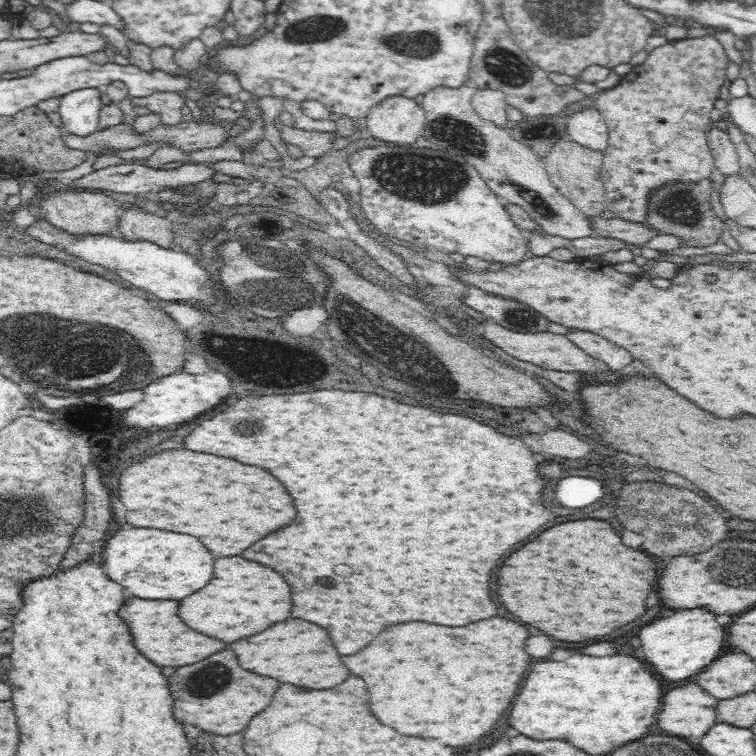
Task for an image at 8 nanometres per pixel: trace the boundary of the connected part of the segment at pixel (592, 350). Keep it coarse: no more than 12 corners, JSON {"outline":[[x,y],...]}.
{"outline":[[569,328],[564,337],[610,371],[629,370],[633,356],[598,334]]}

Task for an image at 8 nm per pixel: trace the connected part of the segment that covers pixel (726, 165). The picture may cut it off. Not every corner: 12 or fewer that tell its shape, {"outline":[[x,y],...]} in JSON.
{"outline":[[712,126],[708,144],[724,176],[739,174],[735,147],[724,130]]}

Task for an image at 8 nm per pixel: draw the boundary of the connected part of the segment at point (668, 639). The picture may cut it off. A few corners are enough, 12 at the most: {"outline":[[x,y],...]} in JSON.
{"outline":[[678,610],[638,628],[660,680],[690,680],[720,654],[714,616]]}

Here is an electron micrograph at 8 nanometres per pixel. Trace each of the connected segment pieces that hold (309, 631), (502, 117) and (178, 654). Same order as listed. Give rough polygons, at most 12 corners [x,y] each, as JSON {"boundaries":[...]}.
{"boundaries":[[[276,622],[230,648],[240,668],[322,690],[348,676],[326,630]],[[478,89],[474,113],[496,126],[507,122],[505,92]],[[128,598],[116,612],[156,666],[192,664],[224,646],[188,630],[176,602]]]}

